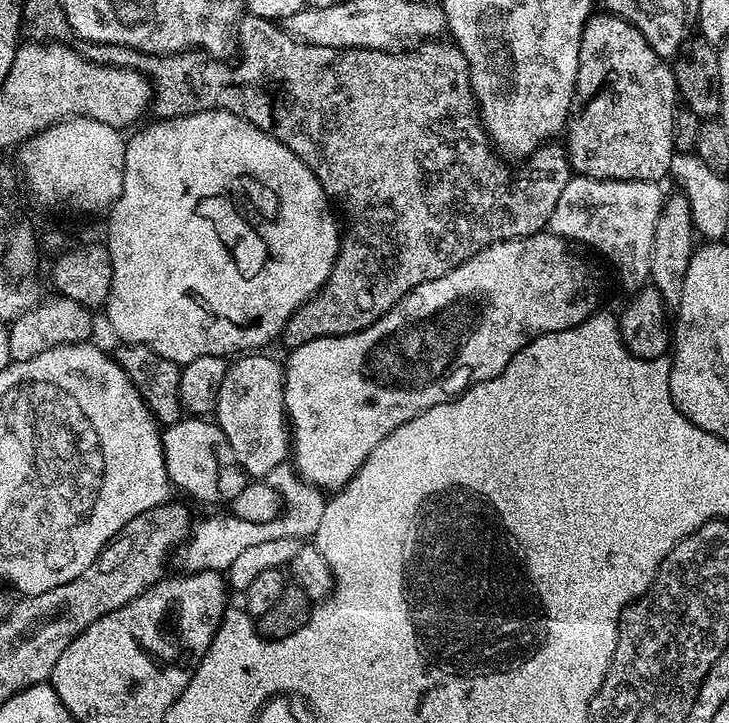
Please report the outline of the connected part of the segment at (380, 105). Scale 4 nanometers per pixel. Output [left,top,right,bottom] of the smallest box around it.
[83,14,574,350]

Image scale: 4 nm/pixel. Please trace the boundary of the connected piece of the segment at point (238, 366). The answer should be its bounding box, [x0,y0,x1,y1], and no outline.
[214,354,290,478]

